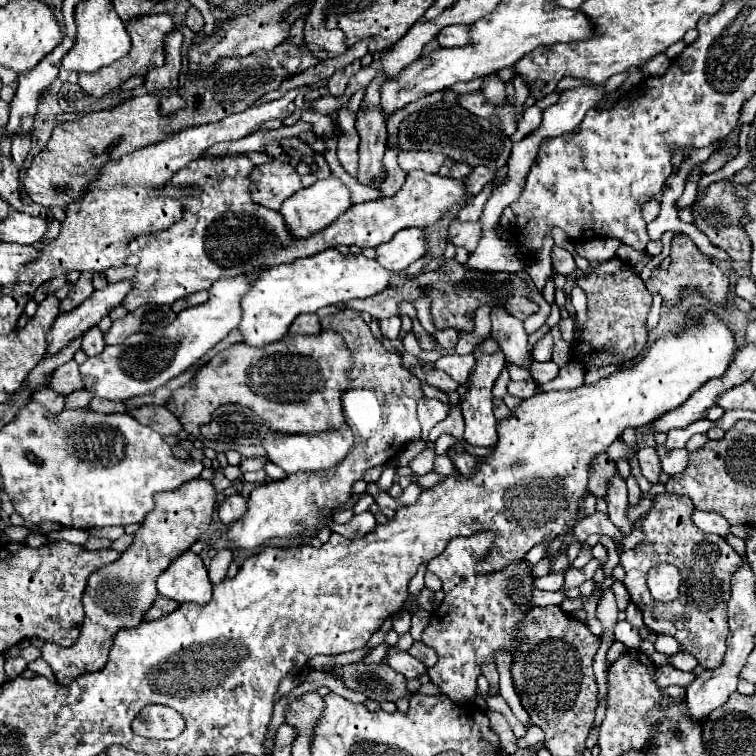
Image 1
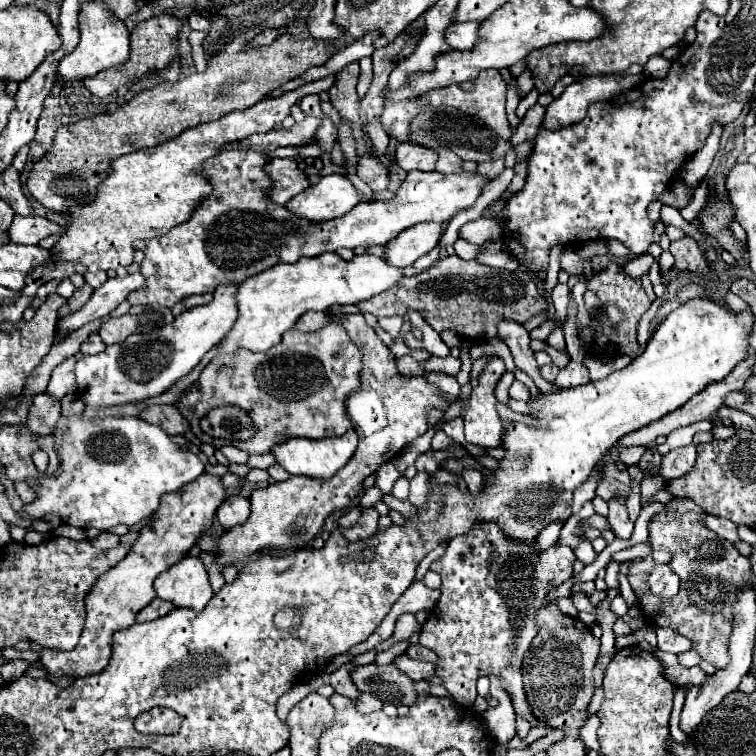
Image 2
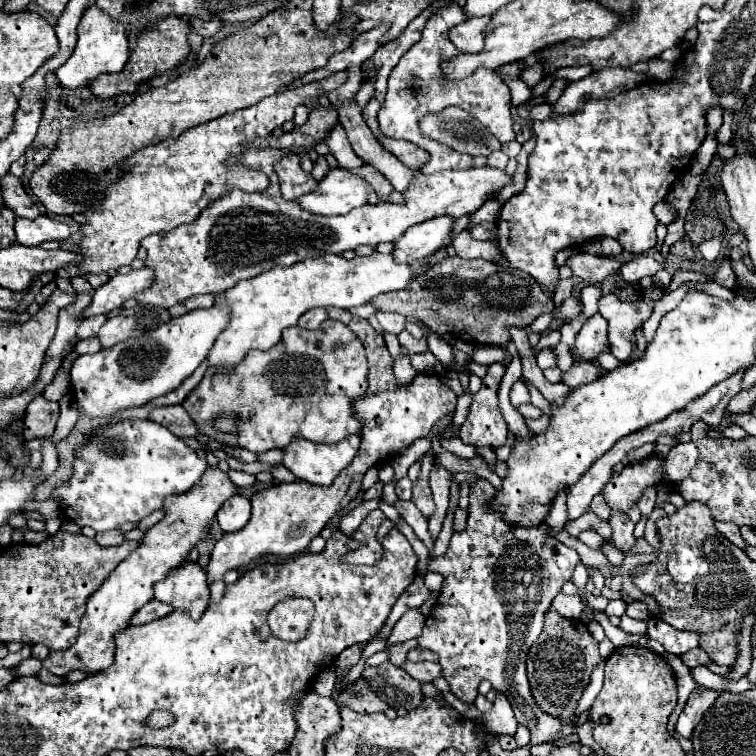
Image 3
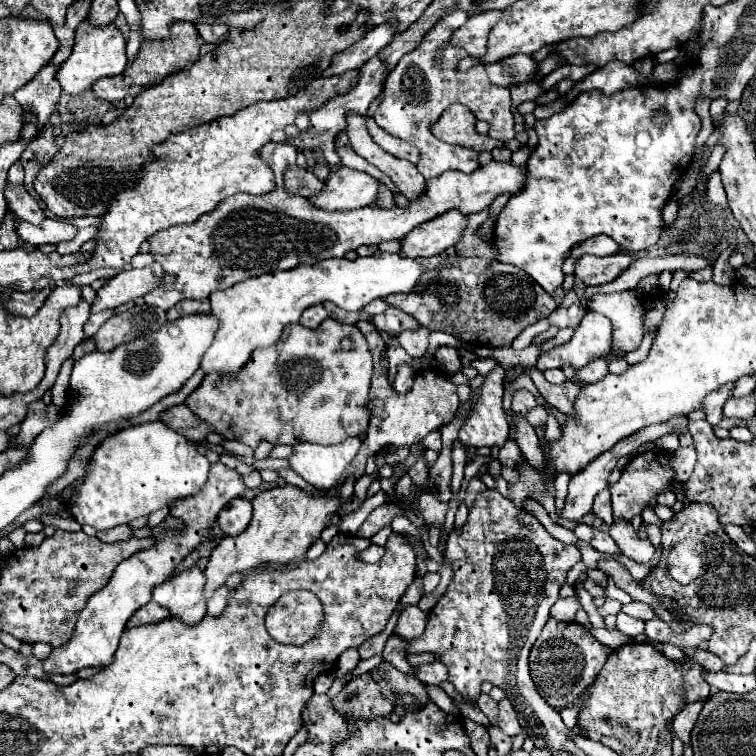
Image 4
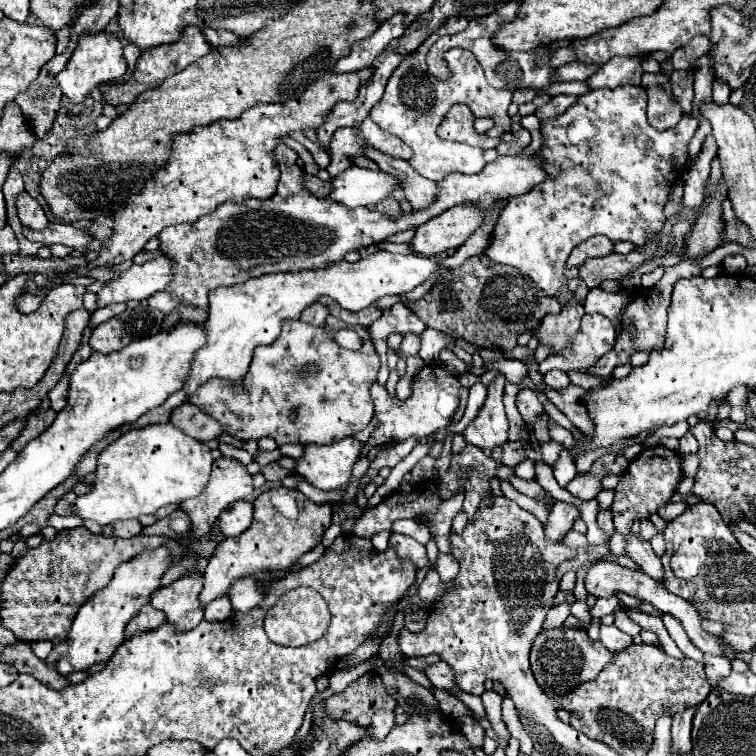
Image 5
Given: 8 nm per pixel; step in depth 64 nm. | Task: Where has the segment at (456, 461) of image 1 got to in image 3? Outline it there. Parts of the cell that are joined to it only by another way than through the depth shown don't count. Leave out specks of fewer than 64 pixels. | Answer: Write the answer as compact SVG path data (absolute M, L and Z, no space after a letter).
M482 478L470 484L470 516L466 530L452 534L448 552L436 560L430 560L428 570L440 572L444 576L444 582L440 596L430 616L426 618L424 630L418 636L418 646L428 648L440 656L442 676L446 678L446 682L450 684L450 692L458 700L472 704L478 696L478 684L482 680L488 680L492 688L508 696L518 724L530 728L530 744L544 744L546 740L558 736L562 722L556 722L556 718L548 718L548 714L544 714L536 706L536 702L532 702L524 662L532 642L542 632L546 610L550 608L560 588L572 578L572 572L580 558L576 550L568 548L556 538L546 538L546 534L540 528L508 526L502 520L502 514L494 514L488 506L494 494L496 488Z

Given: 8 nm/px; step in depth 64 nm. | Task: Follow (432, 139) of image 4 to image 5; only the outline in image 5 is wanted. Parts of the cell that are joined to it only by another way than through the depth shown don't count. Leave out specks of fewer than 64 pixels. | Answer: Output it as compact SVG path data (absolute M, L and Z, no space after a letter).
M448 18L446 24L440 26L438 32L430 34L420 50L416 50L416 54L408 54L398 68L392 72L384 96L382 100L370 110L370 118L386 132L398 136L402 142L406 142L414 156L410 160L410 166L422 174L428 180L440 182L440 178L444 178L450 172L462 172L462 174L476 174L484 168L484 158L482 158L482 150L480 148L472 148L468 144L458 144L458 142L448 142L436 136L436 128L440 126L444 112L450 110L452 104L466 104L472 114L476 118L492 118L494 127L489 130L489 136L502 136L505 132L511 132L511 118L508 116L508 106L512 102L513 91L498 90L492 88L486 78L484 78L484 70L482 66L476 62L476 58L472 58L472 54L468 54L468 50L462 48L452 48L448 52L448 68L452 72L450 80L442 82L438 78L434 78L428 72L426 66L426 54L430 50L430 46L446 34L458 34L460 30L464 30L468 26L466 18Z

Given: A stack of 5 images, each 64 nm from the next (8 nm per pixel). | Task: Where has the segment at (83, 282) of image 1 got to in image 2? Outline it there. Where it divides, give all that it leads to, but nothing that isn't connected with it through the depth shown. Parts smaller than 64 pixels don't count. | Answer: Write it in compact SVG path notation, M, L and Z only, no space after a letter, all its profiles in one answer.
M84 284L82 288L76 288L76 290L74 290L74 294L68 298L68 302L58 310L58 316L60 316L60 318L64 318L64 316L68 316L68 314L72 314L72 312L80 310L80 308L88 302L88 298L90 298L92 290L94 290L94 288L92 288L90 284Z

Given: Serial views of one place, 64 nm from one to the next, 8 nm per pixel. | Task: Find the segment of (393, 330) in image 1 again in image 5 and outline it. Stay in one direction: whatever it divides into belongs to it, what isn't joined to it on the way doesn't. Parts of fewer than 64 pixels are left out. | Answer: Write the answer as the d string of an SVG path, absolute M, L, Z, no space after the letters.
M402 302L394 304L390 310L382 312L382 316L370 326L370 334L374 340L376 352L380 356L381 367L377 375L377 382L380 385L386 384L390 374L387 366L388 334L408 332L422 334L424 330L426 330L424 322L420 318L416 318Z

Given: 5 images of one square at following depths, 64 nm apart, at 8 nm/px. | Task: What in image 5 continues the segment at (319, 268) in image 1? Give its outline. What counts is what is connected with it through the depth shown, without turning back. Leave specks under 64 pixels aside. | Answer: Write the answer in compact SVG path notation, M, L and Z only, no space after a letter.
M374 252L366 258L360 258L358 262L350 264L346 260L338 260L332 262L330 266L322 268L322 270L304 270L304 272L284 272L284 274L266 274L266 276L258 276L258 278L250 278L244 284L234 284L228 288L216 288L210 294L210 316L206 320L206 346L202 350L196 352L192 370L184 382L184 390L188 394L194 394L194 390L198 386L202 386L204 382L208 382L214 376L222 376L224 380L230 382L238 382L242 378L244 372L248 372L250 360L252 360L252 352L256 346L262 344L272 344L282 330L282 322L288 318L300 318L302 310L310 304L314 304L320 296L330 296L332 300L336 300L342 308L350 310L350 312L358 312L368 308L372 302L376 302L382 296L388 294L406 294L410 290L414 290L418 284L422 284L428 278L436 278L436 280L448 280L452 278L450 270L446 268L438 268L438 264L430 258L422 258L418 254L392 254L392 252Z

